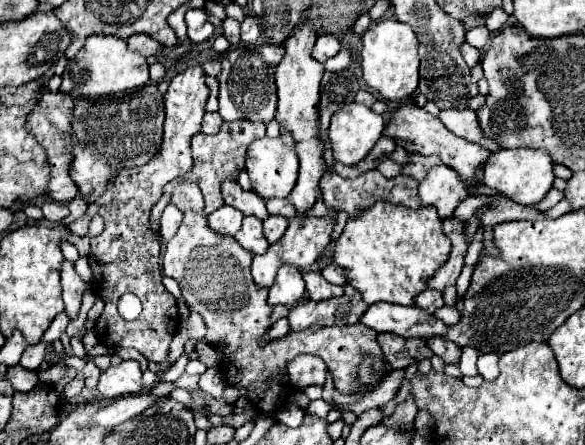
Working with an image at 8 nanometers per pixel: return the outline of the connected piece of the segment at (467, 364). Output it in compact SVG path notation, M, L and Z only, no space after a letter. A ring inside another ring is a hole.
M473 347L462 348L459 368L464 376L475 376L477 374L477 368L475 368L477 356L479 356L479 350L475 350Z

